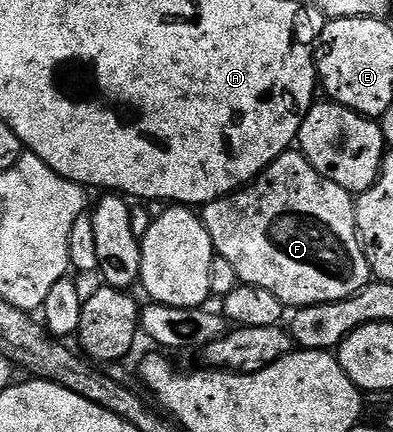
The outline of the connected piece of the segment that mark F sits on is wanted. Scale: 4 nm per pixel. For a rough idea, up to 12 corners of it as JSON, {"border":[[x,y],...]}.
{"border":[[299,150],[203,205],[215,255],[293,309],[373,279],[356,201]]}

